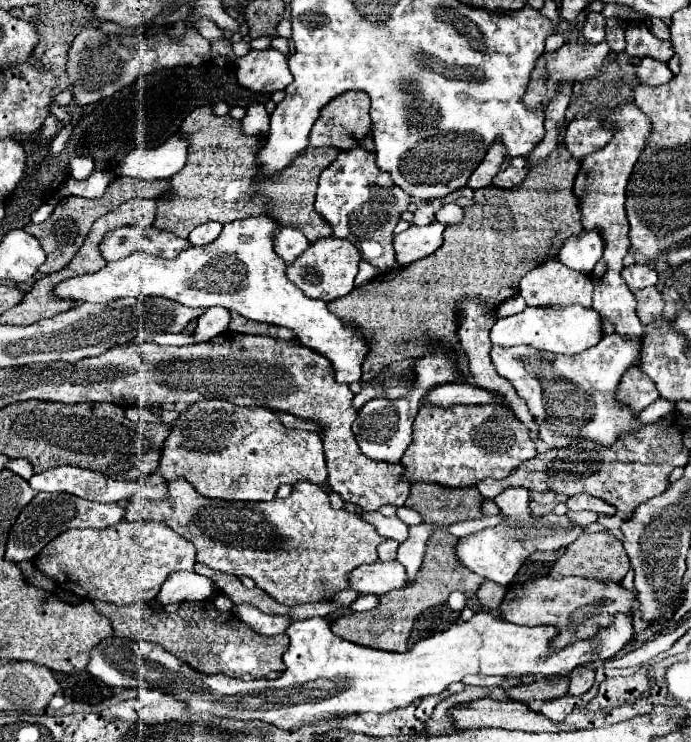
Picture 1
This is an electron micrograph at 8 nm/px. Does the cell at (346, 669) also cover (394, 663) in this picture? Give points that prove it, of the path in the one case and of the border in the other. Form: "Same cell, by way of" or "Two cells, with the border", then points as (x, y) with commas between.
Same cell, by way of (370, 670)

